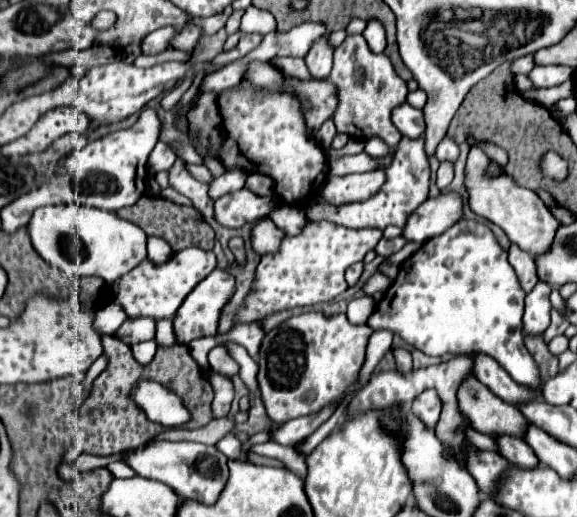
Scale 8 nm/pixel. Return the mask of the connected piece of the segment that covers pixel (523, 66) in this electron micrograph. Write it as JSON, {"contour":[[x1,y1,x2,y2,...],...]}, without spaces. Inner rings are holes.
{"contour":[[533,54,521,56,521,58,517,58,517,60,513,62,513,74,529,74,533,68,535,68]]}

